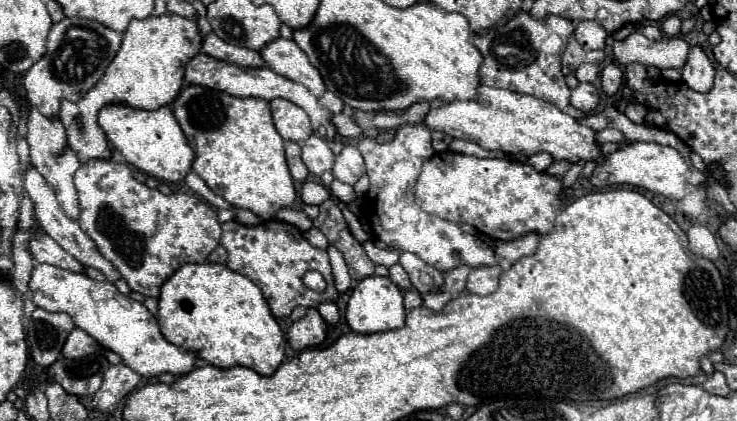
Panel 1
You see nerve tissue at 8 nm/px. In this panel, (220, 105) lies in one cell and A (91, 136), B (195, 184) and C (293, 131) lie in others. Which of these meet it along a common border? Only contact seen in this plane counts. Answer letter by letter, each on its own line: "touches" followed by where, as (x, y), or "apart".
A: touches (178, 94)
B: touches (212, 189)
C: touches (273, 123)

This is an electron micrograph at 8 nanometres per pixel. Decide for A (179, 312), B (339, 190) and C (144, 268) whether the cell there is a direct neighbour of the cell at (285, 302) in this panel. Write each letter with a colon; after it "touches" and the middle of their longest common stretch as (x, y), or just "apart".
A: touches (256, 285)
B: apart
C: touches (221, 234)

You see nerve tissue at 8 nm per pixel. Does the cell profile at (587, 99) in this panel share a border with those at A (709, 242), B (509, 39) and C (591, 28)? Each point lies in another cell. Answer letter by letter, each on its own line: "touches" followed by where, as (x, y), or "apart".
A: apart
B: touches (571, 103)
C: apart

